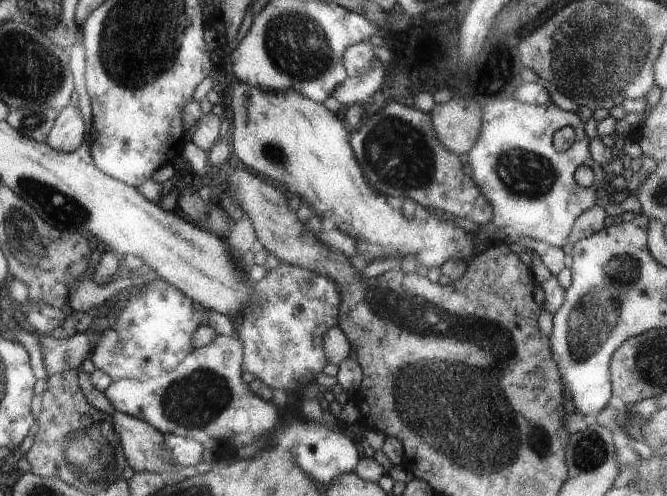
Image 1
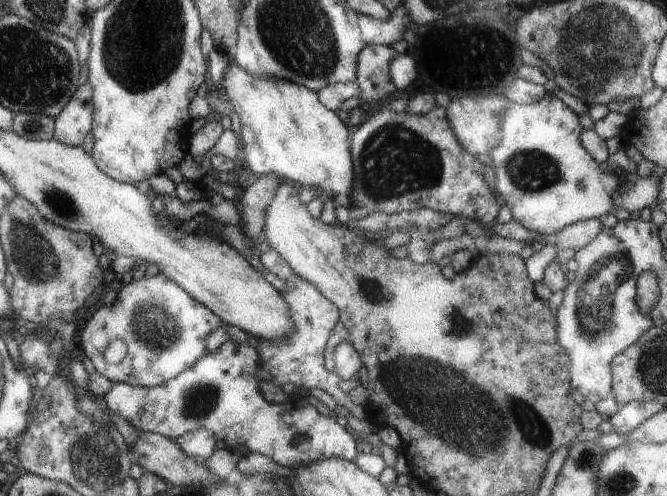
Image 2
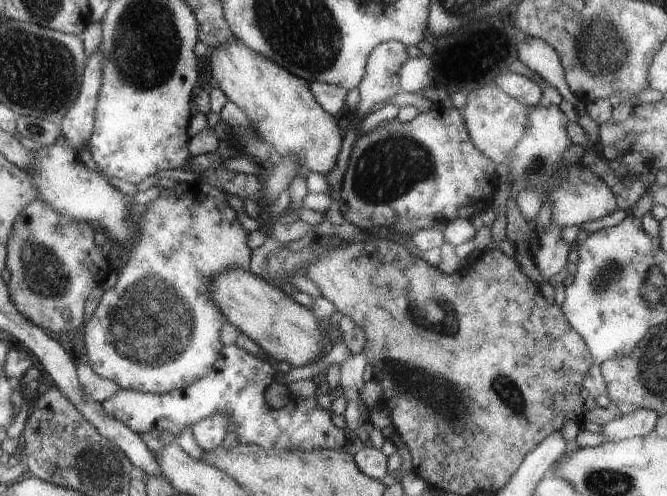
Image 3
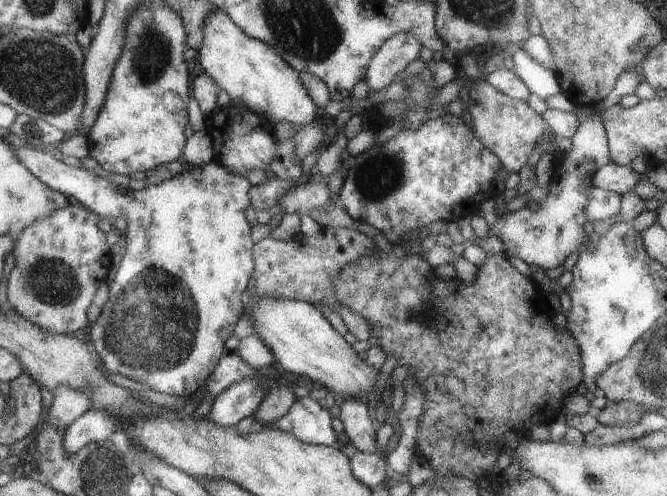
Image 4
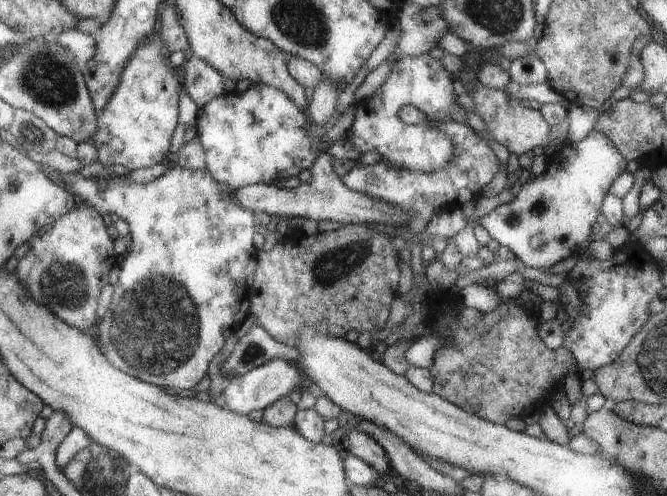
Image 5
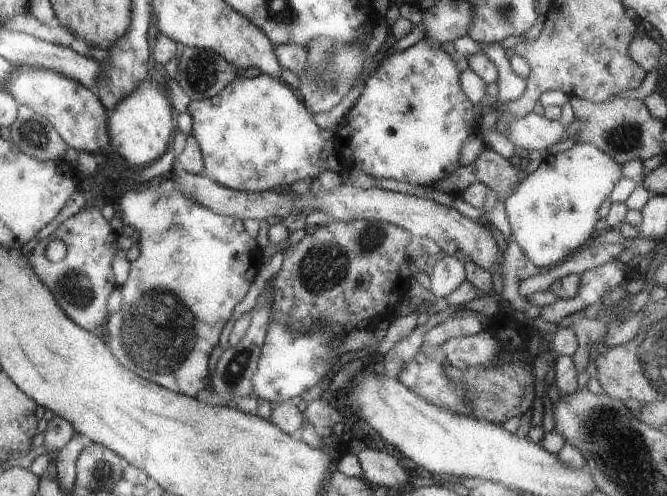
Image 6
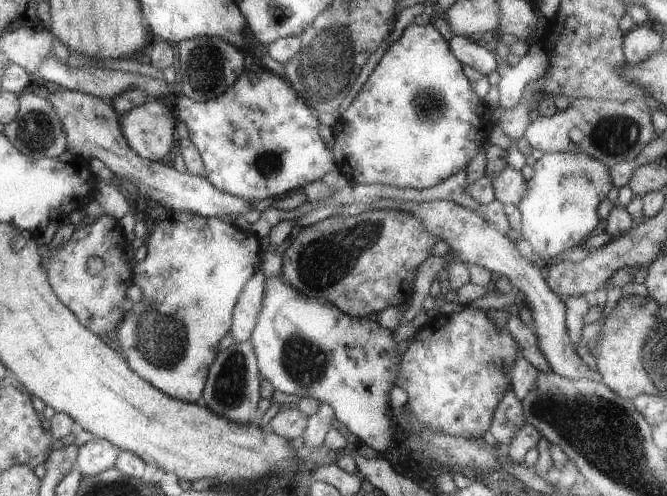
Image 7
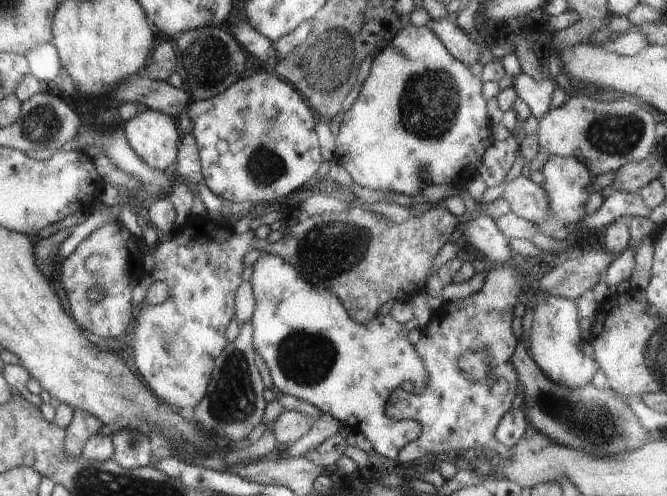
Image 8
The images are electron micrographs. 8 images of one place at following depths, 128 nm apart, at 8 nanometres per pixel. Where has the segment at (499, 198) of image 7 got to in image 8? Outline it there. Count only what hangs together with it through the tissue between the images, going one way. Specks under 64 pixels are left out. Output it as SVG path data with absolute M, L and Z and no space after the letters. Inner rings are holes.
M521 175L503 186L500 197L507 202L512 214L531 223L550 217L543 190Z

